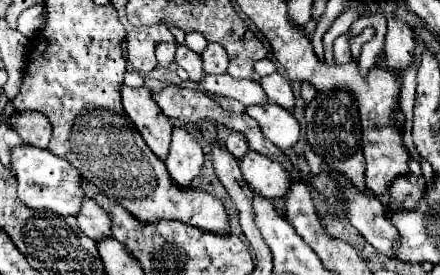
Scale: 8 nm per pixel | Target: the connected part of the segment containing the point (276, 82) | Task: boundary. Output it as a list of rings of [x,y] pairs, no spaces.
[[[274,72],[274,74],[270,74],[270,76],[264,76],[264,78],[260,80],[260,86],[264,88],[268,100],[280,104],[280,106],[286,108],[286,110],[292,110],[292,108],[294,108],[292,88],[290,88],[288,80],[286,80],[282,74]]]

